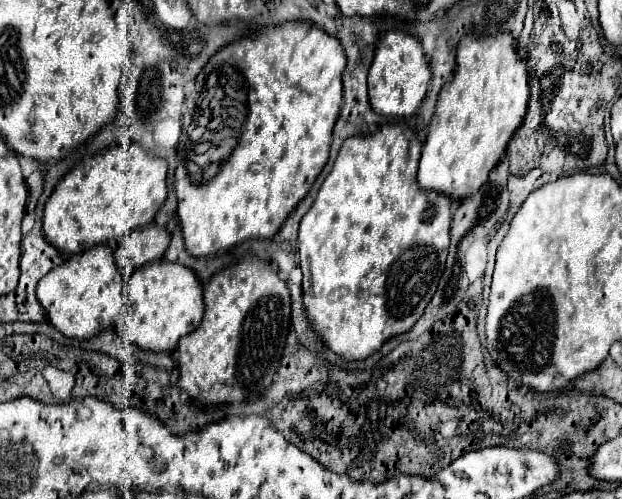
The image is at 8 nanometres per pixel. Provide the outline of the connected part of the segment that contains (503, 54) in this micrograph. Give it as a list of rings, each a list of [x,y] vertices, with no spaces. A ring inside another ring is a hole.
[[[507,32],[493,34],[487,38],[485,34],[467,34],[467,38],[459,40],[457,46],[457,68],[453,80],[443,84],[439,92],[439,100],[435,106],[435,114],[431,118],[429,134],[423,144],[423,152],[419,161],[419,184],[427,190],[439,190],[449,194],[451,198],[467,198],[483,186],[491,168],[505,154],[507,142],[513,132],[521,126],[529,100],[529,72],[527,60],[519,58],[515,38]]]

